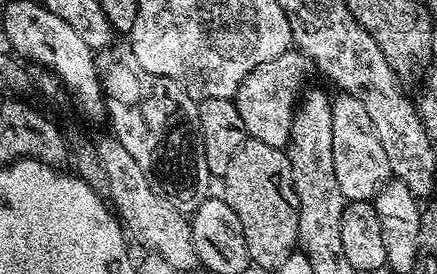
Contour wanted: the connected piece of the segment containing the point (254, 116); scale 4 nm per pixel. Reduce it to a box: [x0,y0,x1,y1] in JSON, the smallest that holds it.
[235,50,311,148]

